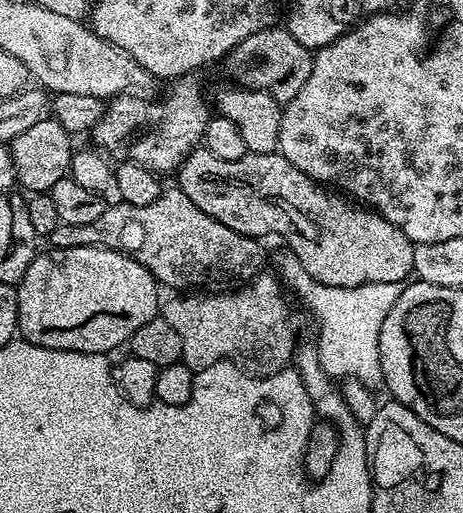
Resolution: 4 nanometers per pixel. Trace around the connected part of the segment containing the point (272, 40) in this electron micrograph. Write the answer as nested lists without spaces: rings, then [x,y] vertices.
[[[285,26],[264,28],[251,38],[243,38],[225,57],[223,67],[233,75],[232,83],[243,88],[254,88],[257,92],[268,92],[284,106],[303,90],[307,78],[311,78],[314,53],[295,40]]]

